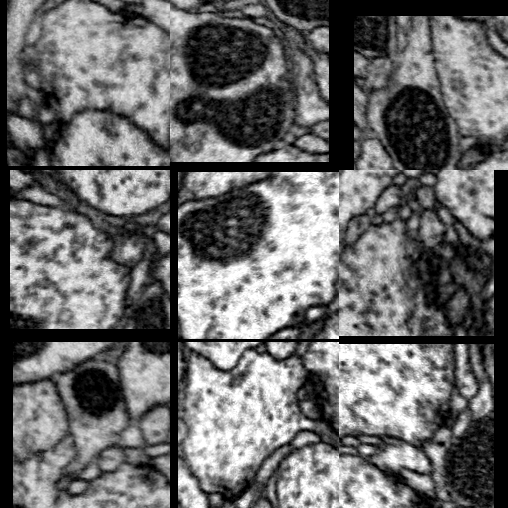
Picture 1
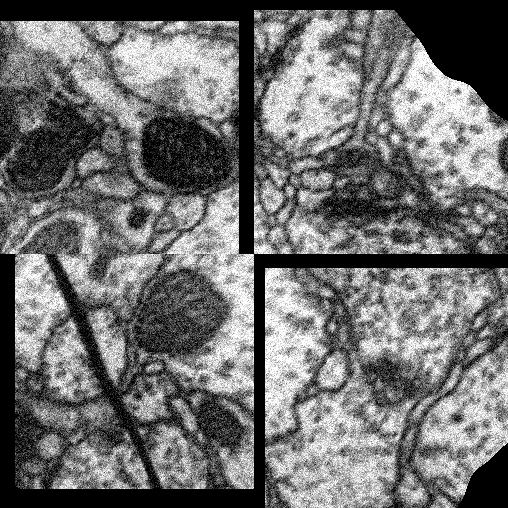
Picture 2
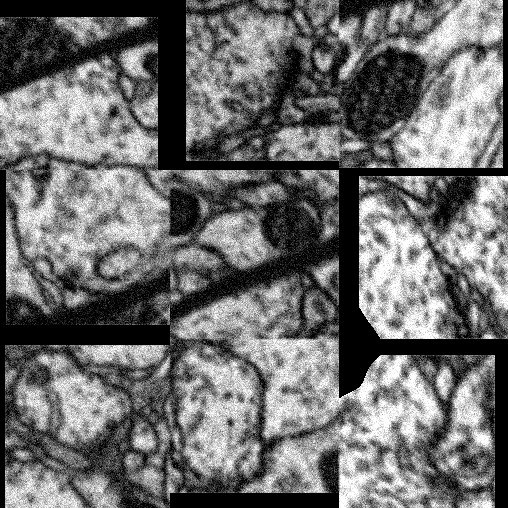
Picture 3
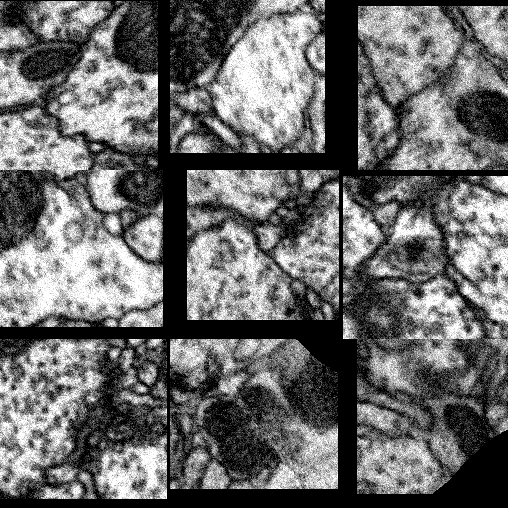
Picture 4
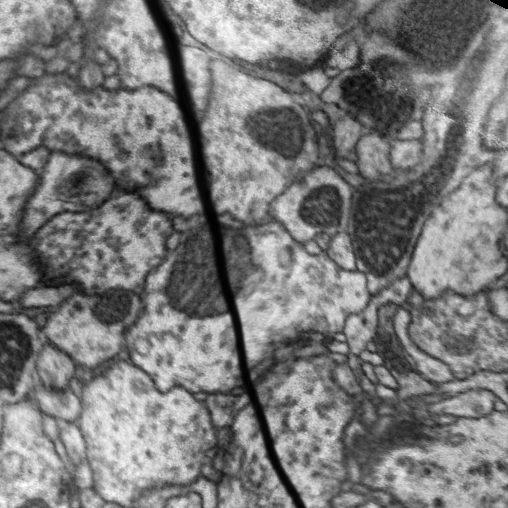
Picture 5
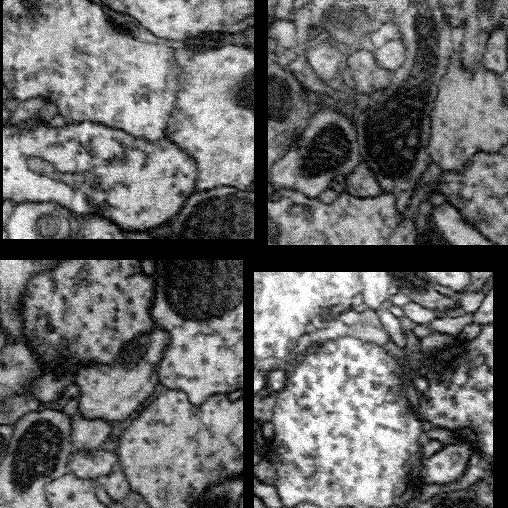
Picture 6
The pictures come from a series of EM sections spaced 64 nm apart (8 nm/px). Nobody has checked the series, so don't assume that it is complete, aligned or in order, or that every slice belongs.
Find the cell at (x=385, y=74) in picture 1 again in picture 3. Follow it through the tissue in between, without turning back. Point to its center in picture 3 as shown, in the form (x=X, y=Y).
(x=421, y=21)

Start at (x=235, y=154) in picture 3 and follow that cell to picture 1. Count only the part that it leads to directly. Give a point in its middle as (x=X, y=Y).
(x=466, y=384)

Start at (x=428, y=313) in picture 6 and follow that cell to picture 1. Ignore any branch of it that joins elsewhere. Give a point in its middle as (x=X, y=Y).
(x=432, y=232)

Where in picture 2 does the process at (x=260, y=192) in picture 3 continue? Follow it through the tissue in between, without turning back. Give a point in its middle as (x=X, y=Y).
(x=186, y=415)

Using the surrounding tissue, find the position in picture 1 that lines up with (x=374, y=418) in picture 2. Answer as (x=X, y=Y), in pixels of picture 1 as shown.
(x=285, y=410)

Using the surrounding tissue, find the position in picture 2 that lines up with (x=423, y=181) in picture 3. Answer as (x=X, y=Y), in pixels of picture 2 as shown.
(x=384, y=418)

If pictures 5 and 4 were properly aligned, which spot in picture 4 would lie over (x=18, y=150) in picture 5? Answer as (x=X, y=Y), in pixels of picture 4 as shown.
(x=372, y=205)

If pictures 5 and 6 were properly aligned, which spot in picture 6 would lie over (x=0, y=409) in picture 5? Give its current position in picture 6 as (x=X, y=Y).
(x=45, y=489)

